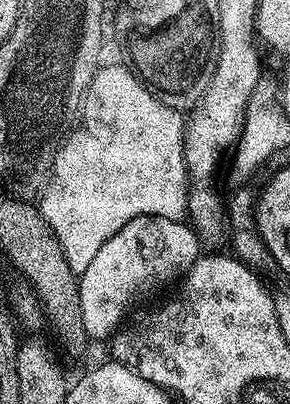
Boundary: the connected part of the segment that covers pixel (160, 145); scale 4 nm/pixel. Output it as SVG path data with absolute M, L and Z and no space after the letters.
M125 63L122 64L110 64L107 68L105 65L99 67L98 71L94 73L90 88L86 91L86 99L80 109L80 124L82 120L82 128L75 127L67 135L66 139L62 141L58 152L54 156L54 170L51 172L50 179L40 196L42 216L47 220L48 226L52 228L56 237L60 240L68 265L77 274L88 270L88 265L92 262L92 258L96 258L96 250L100 250L100 246L104 246L104 242L108 242L108 238L112 238L112 234L116 234L124 225L132 222L132 218L137 216L159 216L160 218L185 221L188 216L186 210L188 181L186 178L186 163L184 162L184 148L182 146L183 113L172 106L164 106L164 102L160 102L160 98L152 95L142 85L142 81L134 75L133 71Z

